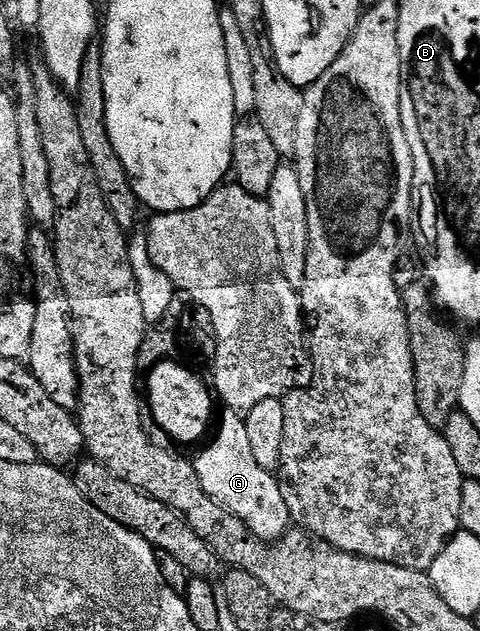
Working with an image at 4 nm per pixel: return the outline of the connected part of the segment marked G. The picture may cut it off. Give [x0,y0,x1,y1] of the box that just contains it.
[195,410,293,544]

